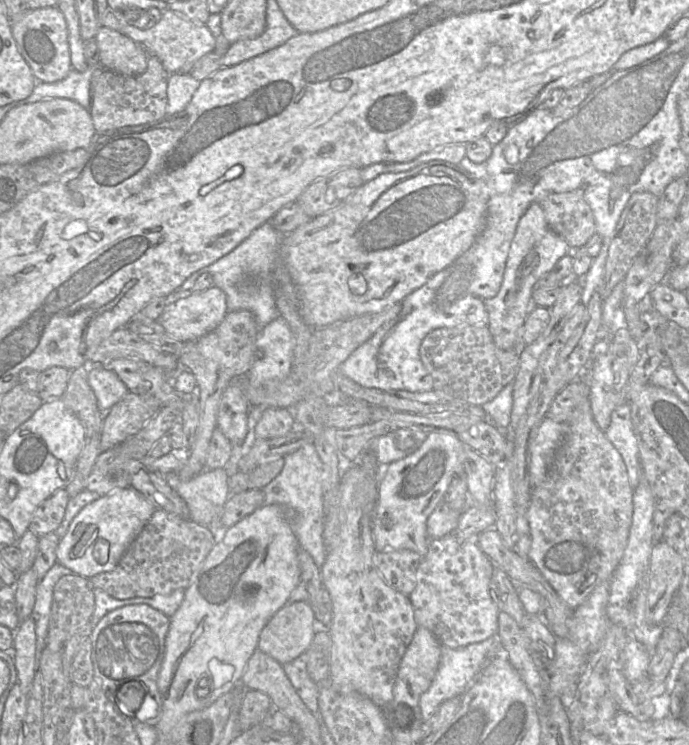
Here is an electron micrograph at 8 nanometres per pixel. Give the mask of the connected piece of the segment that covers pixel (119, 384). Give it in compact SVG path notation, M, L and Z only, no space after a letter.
M101 364L89 366L87 381L102 411L108 411L129 392L118 375Z

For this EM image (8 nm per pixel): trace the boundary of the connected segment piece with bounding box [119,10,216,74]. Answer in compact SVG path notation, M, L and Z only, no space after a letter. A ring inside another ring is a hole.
M172 10L163 11L160 21L149 28L138 29L126 24L120 27L119 32L142 45L170 74L189 74L195 63L204 55L214 52L216 46L216 38L206 25L195 24Z

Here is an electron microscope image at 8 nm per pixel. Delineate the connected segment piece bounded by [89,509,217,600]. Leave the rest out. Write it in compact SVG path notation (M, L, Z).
M158 509L117 566L110 572L89 579L91 587L101 589L119 600L168 595L177 589L186 589L216 542L215 534L209 528L183 521Z

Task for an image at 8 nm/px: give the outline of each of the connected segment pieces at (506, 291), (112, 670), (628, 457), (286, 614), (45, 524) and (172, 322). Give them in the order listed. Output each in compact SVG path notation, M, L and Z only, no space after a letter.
M530 204L511 242L500 290L487 302L487 326L498 348L511 350L522 343L523 325L533 306L532 292L536 283L568 253L569 244L549 226L541 204Z
M133 604L106 614L88 637L94 684L102 689L121 714L151 726L159 722L158 710L150 707L153 703L161 706L157 678L164 658L169 625L170 617L161 611L147 604Z
M625 403L611 414L609 426L604 430L606 437L621 454L632 486L641 480L641 463L637 439L631 419L631 406Z
M308 601L287 603L261 631L257 649L287 664L307 651L318 628Z
M65 489L56 490L45 499L34 511L29 524L29 530L33 535L42 537L54 532L61 524L69 496Z
M213 286L172 302L158 322L174 339L193 342L213 331L227 313L225 293Z

